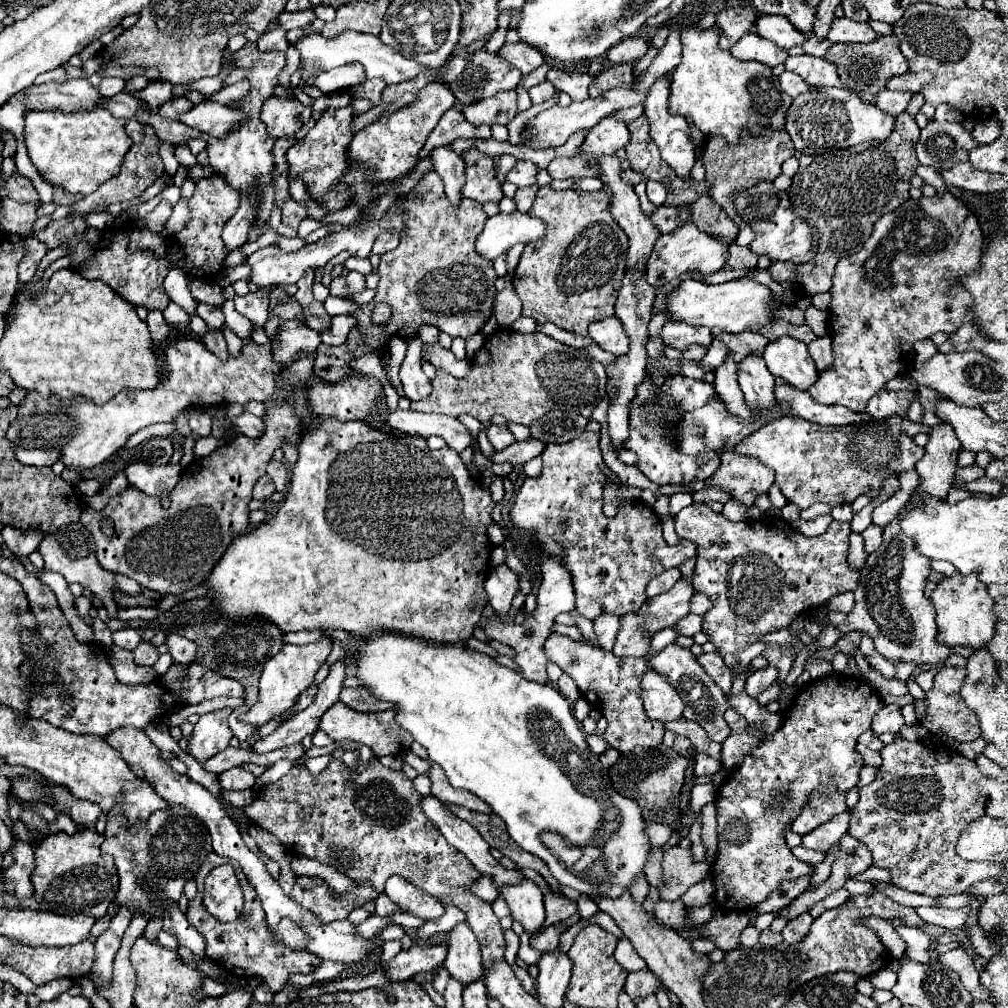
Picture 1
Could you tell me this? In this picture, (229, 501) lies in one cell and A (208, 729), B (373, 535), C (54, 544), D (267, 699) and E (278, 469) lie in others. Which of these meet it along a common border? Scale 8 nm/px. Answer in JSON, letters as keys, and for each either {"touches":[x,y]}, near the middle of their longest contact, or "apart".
{"A":"apart","B":{"touches":[297,415]},"C":{"touches":[100,564]},"D":"apart","E":{"touches":[267,464]}}

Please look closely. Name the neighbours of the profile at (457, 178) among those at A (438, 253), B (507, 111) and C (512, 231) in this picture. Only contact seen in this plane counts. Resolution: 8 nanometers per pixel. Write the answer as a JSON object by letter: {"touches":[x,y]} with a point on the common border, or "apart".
{"A":{"touches":[444,191]},"B":"apart","C":"apart"}

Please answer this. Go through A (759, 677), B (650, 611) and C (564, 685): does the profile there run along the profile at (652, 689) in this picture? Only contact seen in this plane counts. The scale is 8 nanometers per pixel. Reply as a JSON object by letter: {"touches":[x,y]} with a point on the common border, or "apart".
{"A":"apart","B":"apart","C":"apart"}

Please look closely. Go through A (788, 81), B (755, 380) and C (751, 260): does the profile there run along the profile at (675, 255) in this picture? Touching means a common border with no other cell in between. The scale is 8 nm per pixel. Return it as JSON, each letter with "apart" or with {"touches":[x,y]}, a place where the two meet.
{"A":"apart","B":"apart","C":{"touches":[723,266]}}

